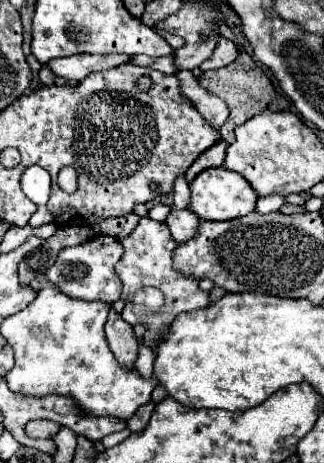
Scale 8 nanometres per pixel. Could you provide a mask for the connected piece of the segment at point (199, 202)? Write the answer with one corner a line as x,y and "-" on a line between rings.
212,167
212,169
204,169
202,173
196,175
196,179
190,183
190,211
194,211
200,219
208,219
208,221
226,221
226,219
236,219
242,215
248,215
254,211
256,199
258,195
254,193
254,189
250,189
250,183
234,173
228,171
224,167

